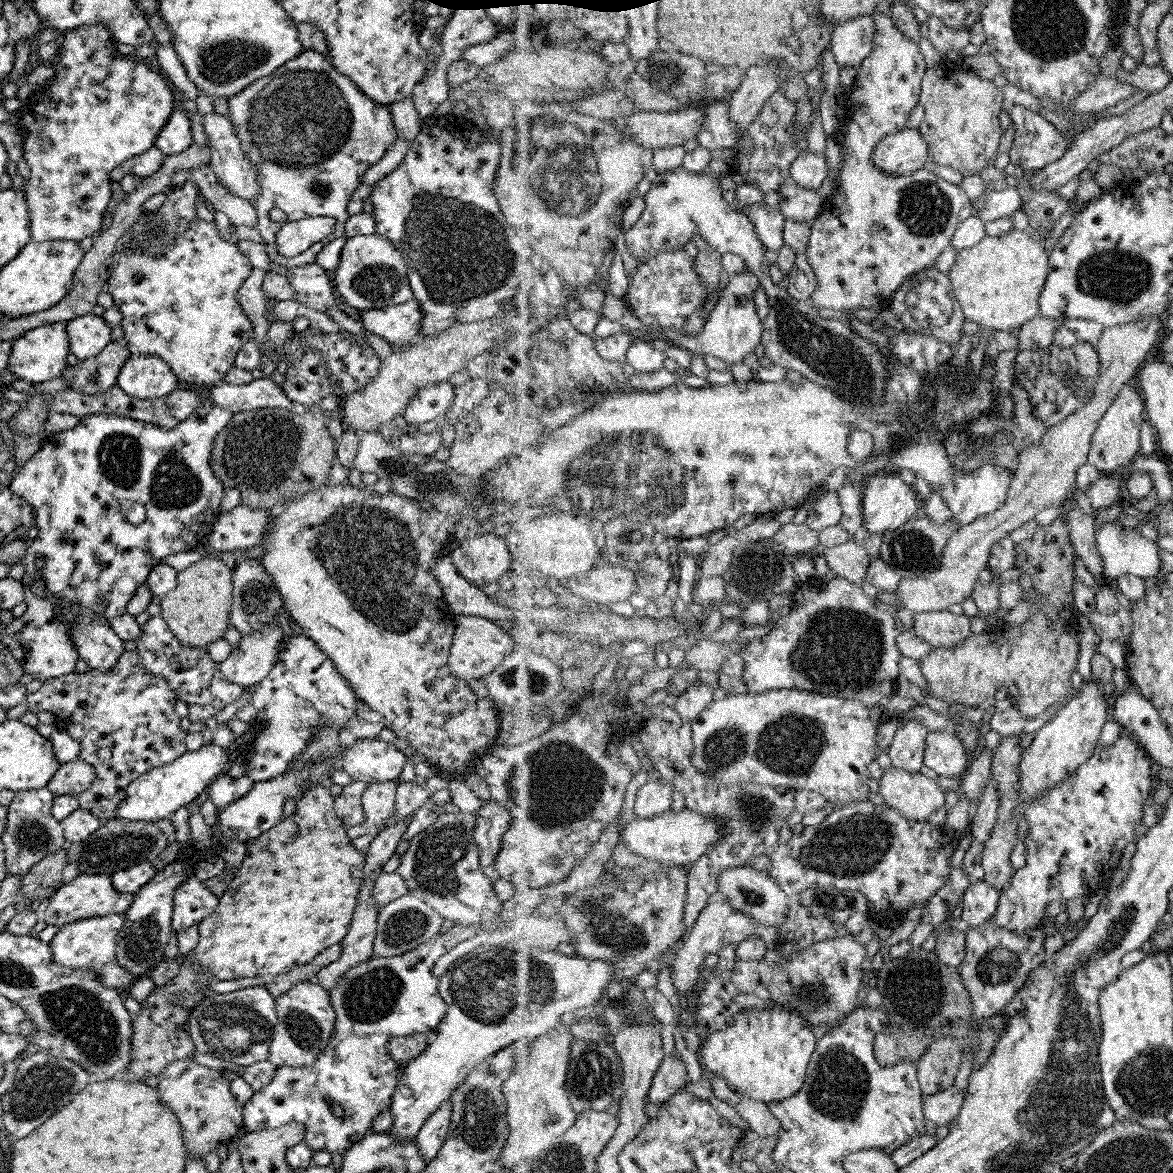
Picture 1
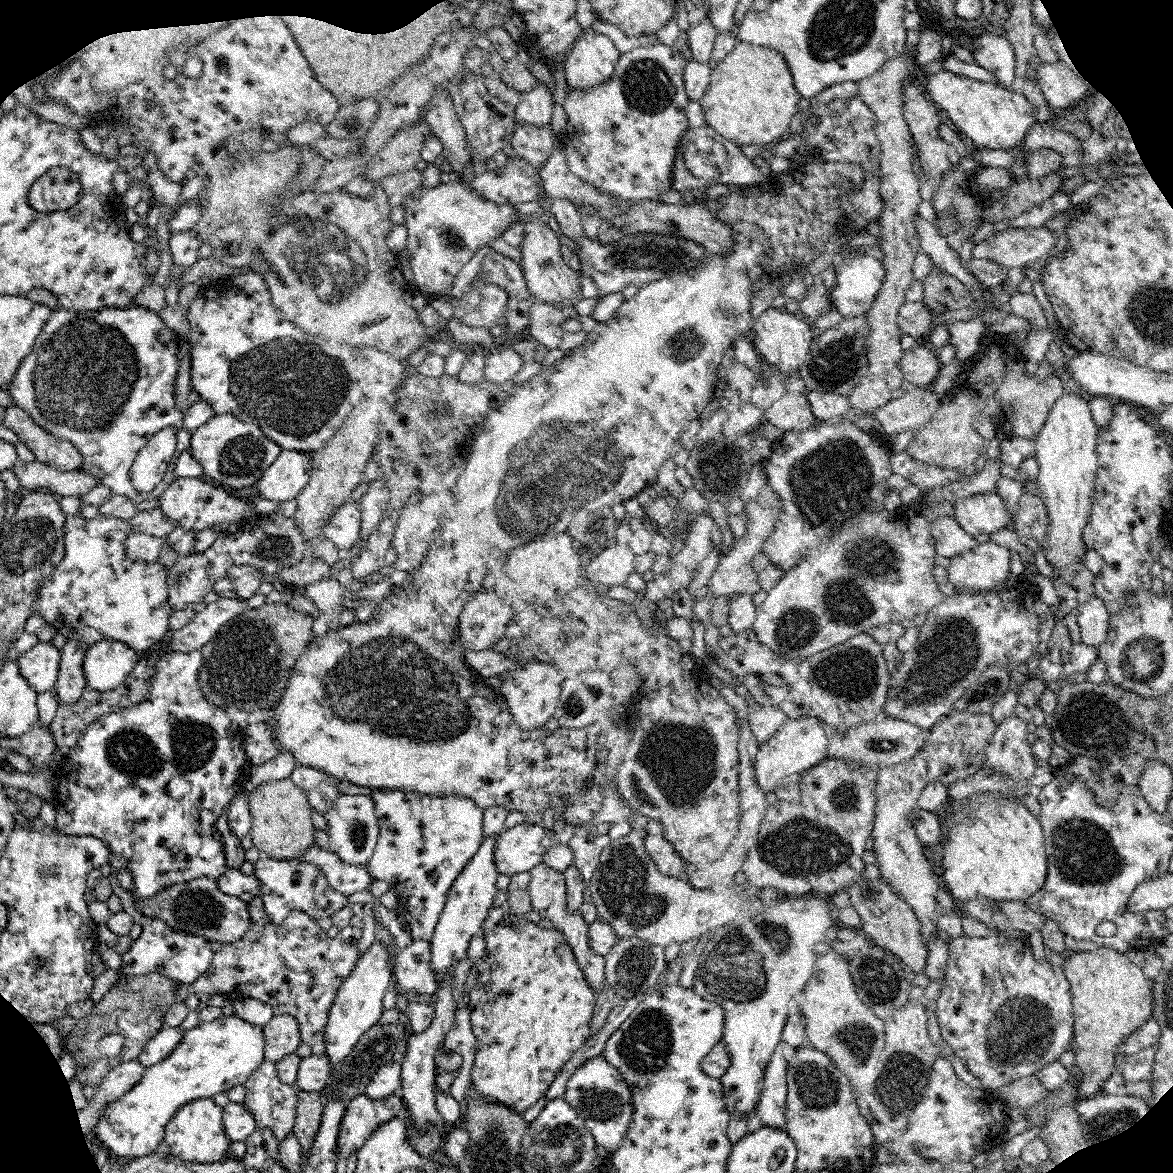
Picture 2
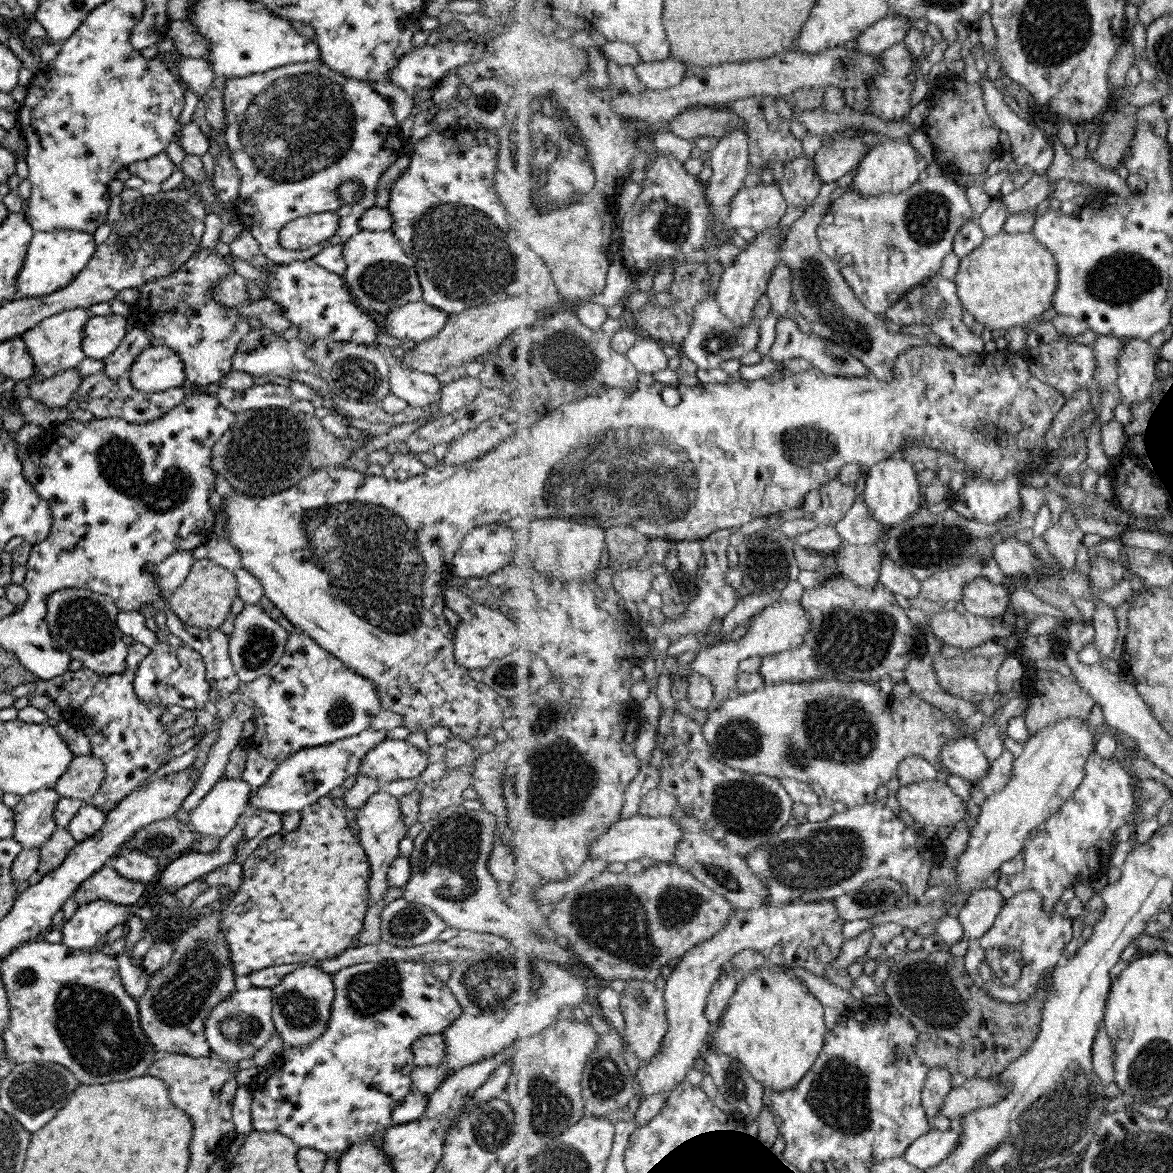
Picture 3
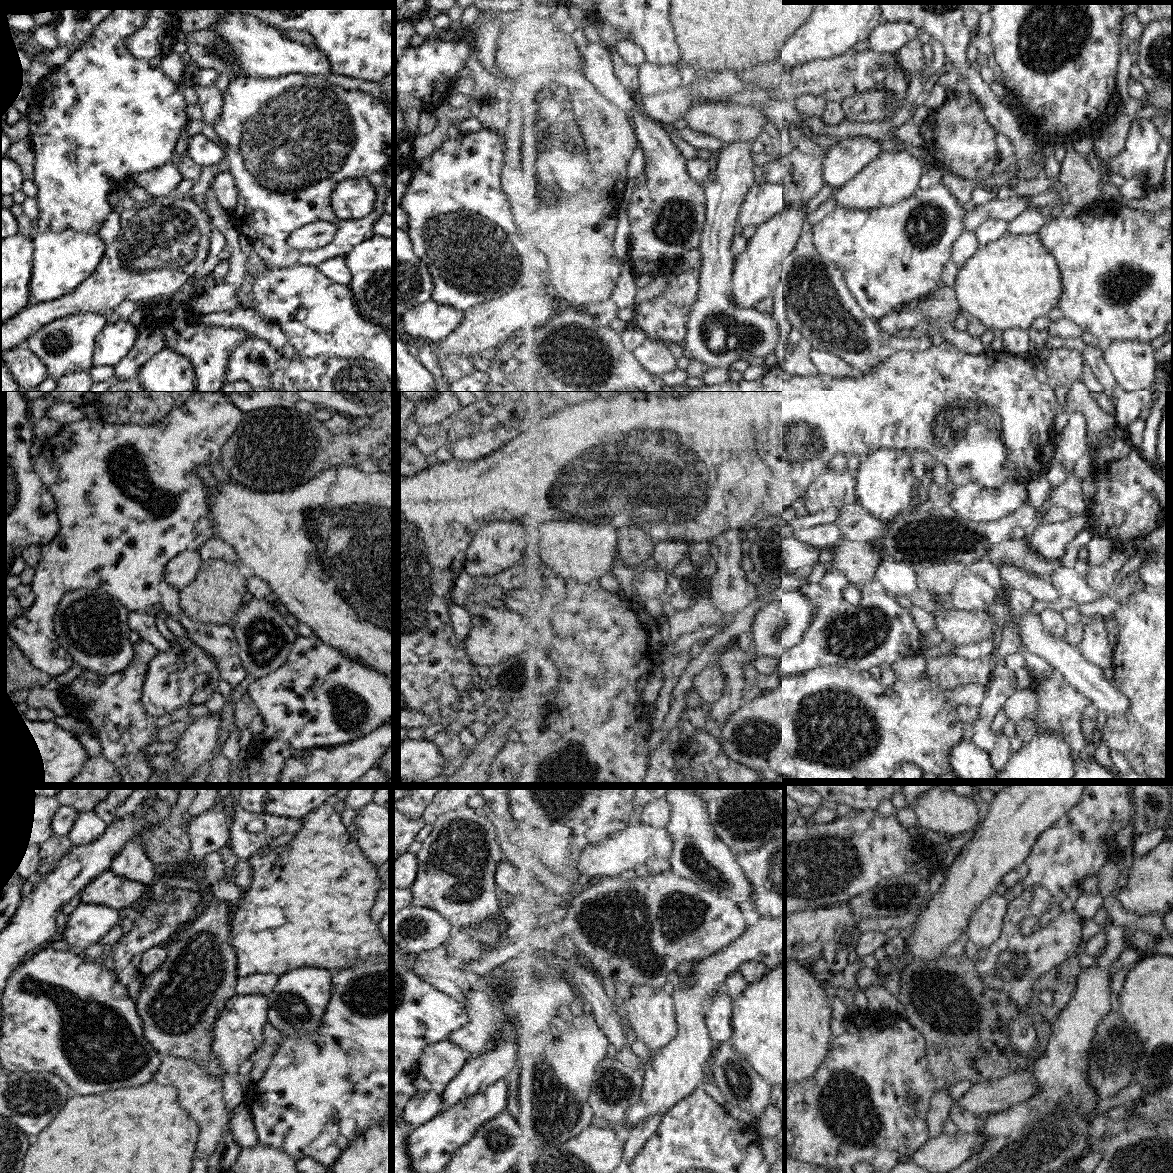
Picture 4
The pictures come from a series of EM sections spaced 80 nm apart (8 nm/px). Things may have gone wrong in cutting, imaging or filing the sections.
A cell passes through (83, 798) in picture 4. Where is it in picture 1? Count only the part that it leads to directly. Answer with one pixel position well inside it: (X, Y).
(73, 779)

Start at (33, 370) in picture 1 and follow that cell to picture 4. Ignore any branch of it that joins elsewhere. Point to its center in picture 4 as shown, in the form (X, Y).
(65, 346)

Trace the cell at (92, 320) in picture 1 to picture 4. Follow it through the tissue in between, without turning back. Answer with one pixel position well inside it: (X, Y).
(111, 344)

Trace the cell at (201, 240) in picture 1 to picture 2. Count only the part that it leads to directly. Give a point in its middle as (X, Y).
(97, 593)

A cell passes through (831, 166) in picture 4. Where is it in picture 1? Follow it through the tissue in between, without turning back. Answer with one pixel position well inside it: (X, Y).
(810, 170)

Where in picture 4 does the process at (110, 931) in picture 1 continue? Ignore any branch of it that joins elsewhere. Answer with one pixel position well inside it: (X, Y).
(85, 927)

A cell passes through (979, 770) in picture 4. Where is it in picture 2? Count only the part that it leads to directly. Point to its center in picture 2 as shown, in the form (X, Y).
(979, 513)

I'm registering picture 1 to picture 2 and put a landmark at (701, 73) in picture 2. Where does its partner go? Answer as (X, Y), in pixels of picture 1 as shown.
(976, 233)

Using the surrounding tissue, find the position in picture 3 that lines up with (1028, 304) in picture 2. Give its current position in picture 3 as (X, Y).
(1110, 610)

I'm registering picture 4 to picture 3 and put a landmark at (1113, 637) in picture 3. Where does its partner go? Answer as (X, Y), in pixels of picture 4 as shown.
(1104, 633)

